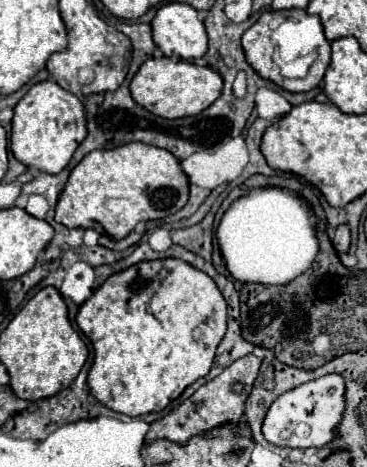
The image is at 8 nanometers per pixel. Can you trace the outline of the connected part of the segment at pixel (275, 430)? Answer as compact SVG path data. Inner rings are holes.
M327 374L285 392L271 404L265 416L263 422L265 438L277 446L289 446L289 448L325 446L333 438L333 430L341 420L345 406L343 394L345 394L345 382L339 374Z

